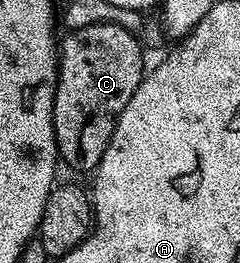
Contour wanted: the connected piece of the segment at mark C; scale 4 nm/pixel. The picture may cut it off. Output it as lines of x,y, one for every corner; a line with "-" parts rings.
99,22
98,24
90,24
89,26
83,26
82,28
71,31
67,36
69,38
66,39
65,42
63,39
58,46
56,91
54,92
54,112
52,113
56,149
59,157
62,159
63,165
65,162
72,170
88,170
88,172
92,172
95,171
97,164
102,160
102,152
106,152
106,144
110,144
110,136
114,136
114,128
122,116
122,108
126,108
126,104
130,104
130,96
134,96
138,84
144,78
146,73
144,54
140,51
140,42
136,39
137,35
133,33
133,31
122,28
118,22

